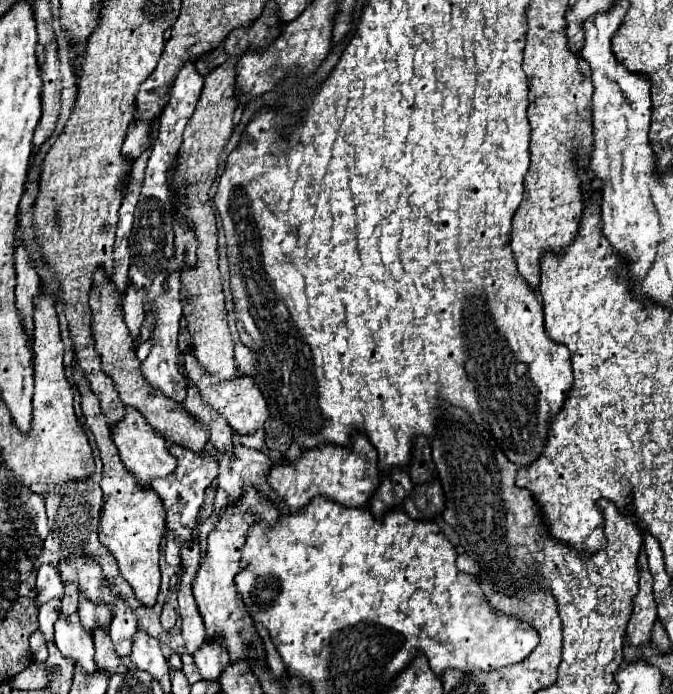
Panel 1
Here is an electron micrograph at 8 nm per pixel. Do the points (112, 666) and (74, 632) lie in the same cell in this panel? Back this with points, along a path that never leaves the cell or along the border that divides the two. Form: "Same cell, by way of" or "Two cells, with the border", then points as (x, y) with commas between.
Two cells, with the border (92, 632), (95, 646), (94, 660), (96, 661), (97, 669)

